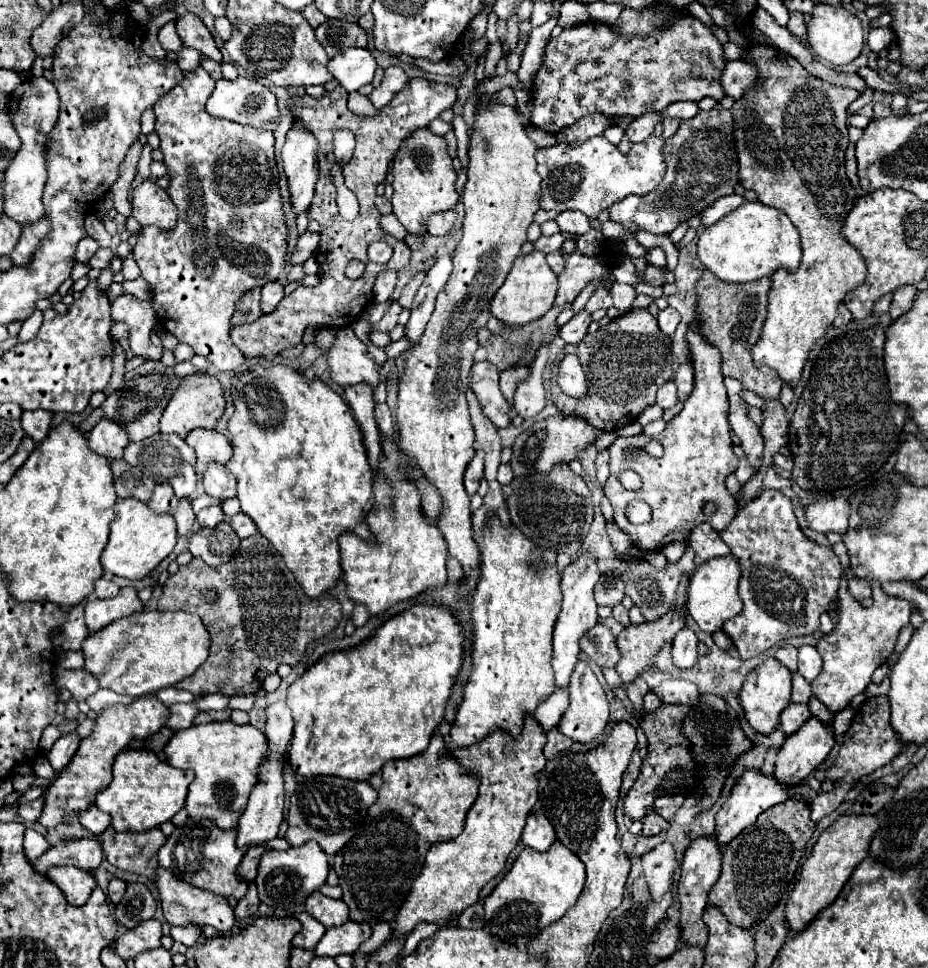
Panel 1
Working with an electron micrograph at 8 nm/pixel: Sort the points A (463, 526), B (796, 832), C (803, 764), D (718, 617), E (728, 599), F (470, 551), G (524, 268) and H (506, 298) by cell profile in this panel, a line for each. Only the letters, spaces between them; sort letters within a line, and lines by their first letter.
A F
B
C
D E
G H

